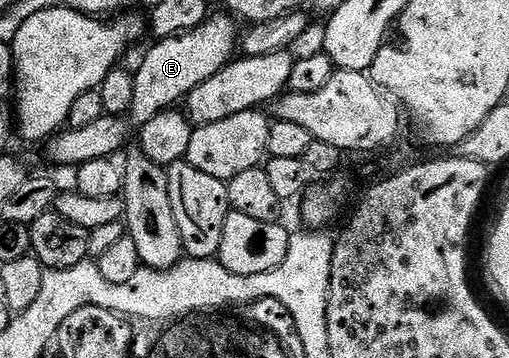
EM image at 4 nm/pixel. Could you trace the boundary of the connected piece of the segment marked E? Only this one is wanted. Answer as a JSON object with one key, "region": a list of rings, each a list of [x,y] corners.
{"region":[[[210,16],[205,23],[177,38],[158,40],[151,45],[153,47],[134,72],[132,105],[127,118],[135,127],[151,123],[155,115],[180,104],[199,83],[217,74],[236,56],[239,45],[237,23],[232,16],[224,16]]]}

